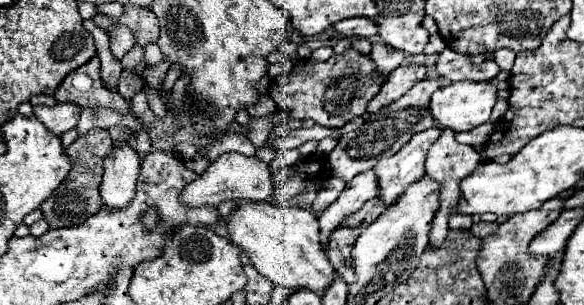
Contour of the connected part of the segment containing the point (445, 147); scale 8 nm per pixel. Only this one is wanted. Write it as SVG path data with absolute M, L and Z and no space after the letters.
M445 128L445 130L441 132L439 140L429 148L429 152L427 152L427 162L425 162L427 174L441 184L441 206L439 206L435 218L433 218L433 230L431 230L431 234L429 234L431 246L439 248L439 246L445 242L445 236L447 236L447 232L449 232L449 226L447 226L449 216L451 216L451 212L457 208L457 200L459 200L459 194L461 194L461 192L459 192L459 182L461 182L465 176L469 176L469 174L477 168L479 162L481 162L479 152L477 152L475 148L471 148L471 146L459 144L459 142L455 140L455 132L451 132L449 128Z

